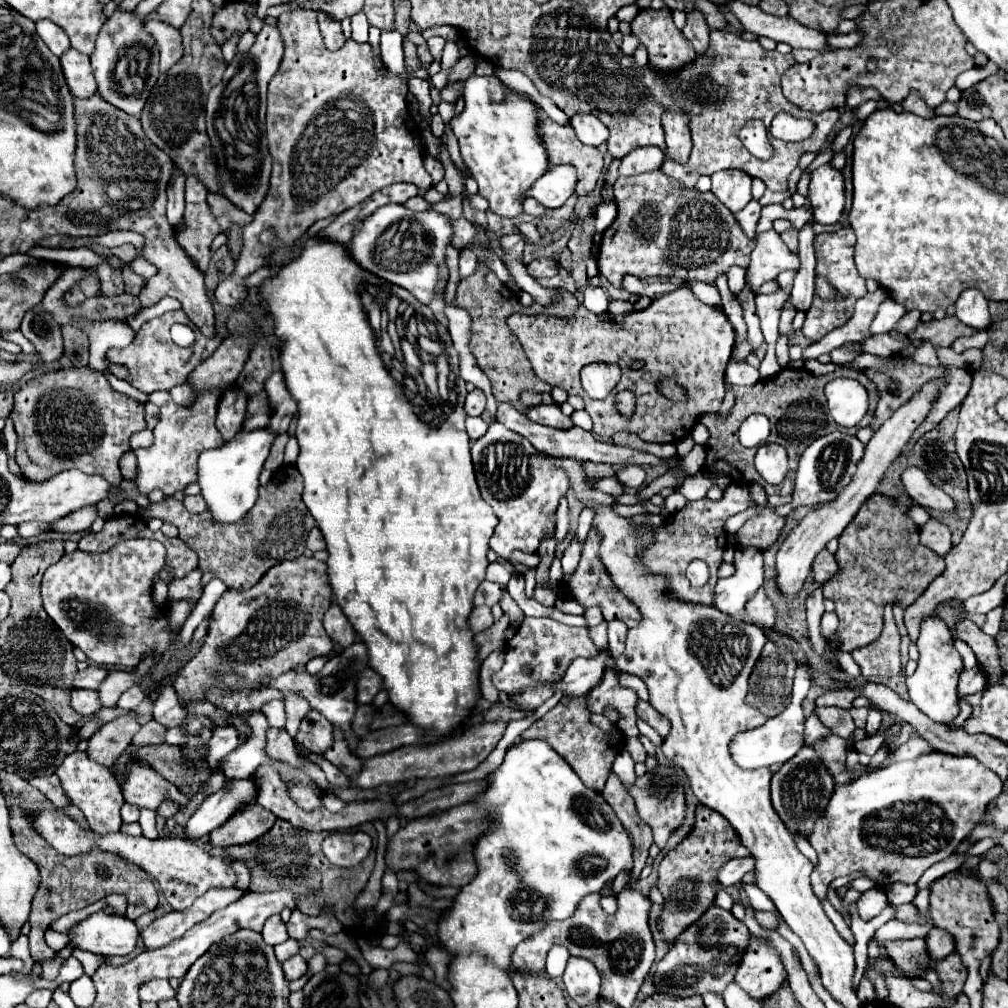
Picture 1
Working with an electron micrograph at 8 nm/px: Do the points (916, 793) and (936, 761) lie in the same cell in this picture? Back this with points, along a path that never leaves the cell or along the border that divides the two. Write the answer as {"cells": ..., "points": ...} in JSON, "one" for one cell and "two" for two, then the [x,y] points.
{"cells":"one","points":[[928,780]]}

